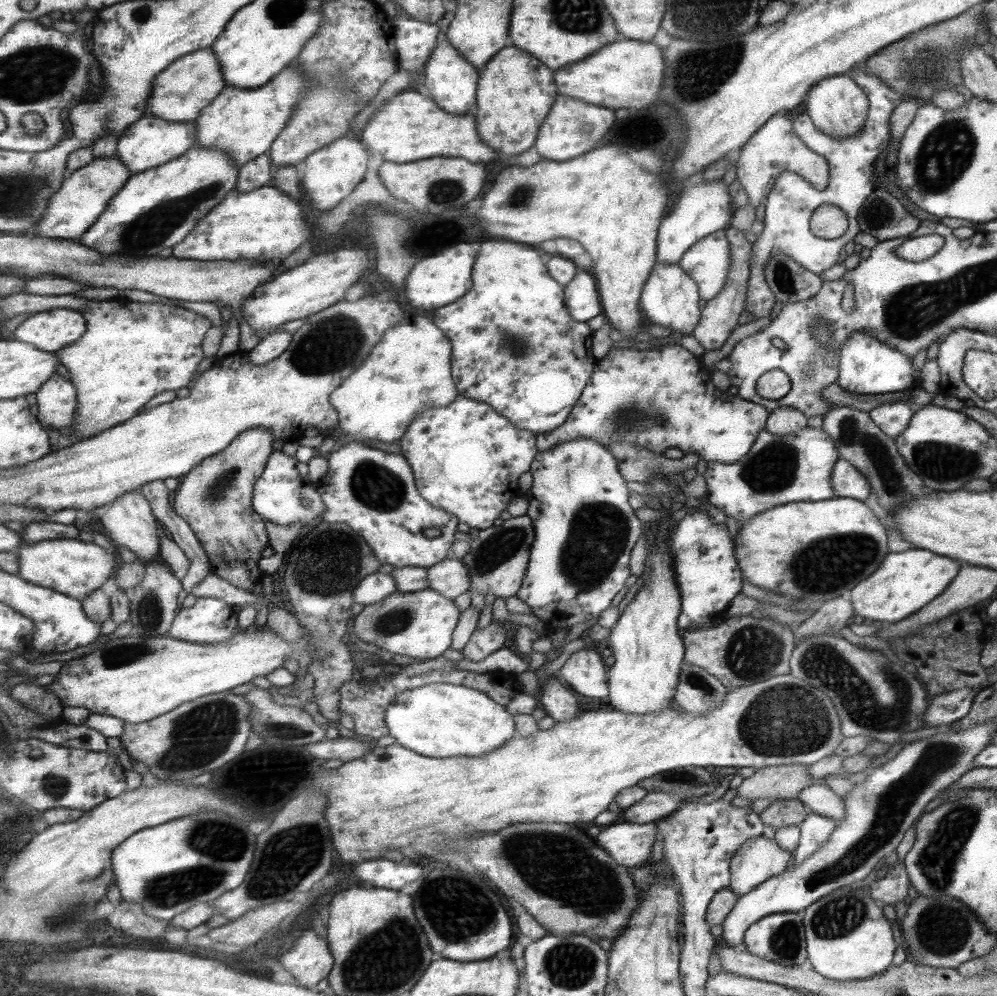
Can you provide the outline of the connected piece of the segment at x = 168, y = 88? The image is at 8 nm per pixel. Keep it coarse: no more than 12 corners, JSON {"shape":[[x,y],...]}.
{"shape":[[210,47],[155,79],[147,115],[195,121],[226,85]]}

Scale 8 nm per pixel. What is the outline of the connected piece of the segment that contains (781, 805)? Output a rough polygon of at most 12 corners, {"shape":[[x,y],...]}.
{"shape":[[796,798],[777,799],[759,814],[773,831],[798,826],[807,809]]}

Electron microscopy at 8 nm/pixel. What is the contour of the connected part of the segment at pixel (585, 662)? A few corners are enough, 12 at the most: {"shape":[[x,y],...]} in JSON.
{"shape":[[575,650],[558,669],[579,696],[607,696],[599,654]]}

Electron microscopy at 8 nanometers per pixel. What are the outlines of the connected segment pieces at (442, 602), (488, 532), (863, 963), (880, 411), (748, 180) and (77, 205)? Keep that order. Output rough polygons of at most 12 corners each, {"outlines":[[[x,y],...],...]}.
{"outlines":[[[434,589],[393,592],[353,620],[364,648],[432,659],[460,612]],[[526,514],[478,530],[460,559],[470,594],[509,598],[534,542]],[[838,888],[802,911],[807,959],[829,980],[885,971],[876,902]],[[905,401],[880,404],[870,419],[892,439],[913,414]],[[775,114],[735,153],[736,180],[755,208],[783,171],[816,189],[826,160],[785,114]],[[117,156],[69,173],[35,237],[79,240],[132,177]]]}

